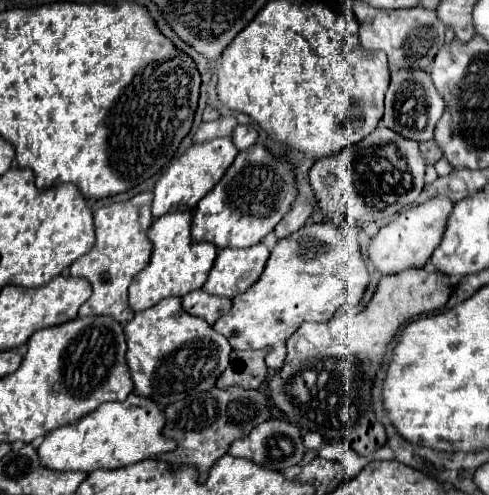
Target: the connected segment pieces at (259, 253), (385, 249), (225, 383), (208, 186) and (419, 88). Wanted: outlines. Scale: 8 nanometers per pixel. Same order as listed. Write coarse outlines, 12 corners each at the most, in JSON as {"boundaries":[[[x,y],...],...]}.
{"boundaries":[[[262,242],[220,250],[202,290],[236,298],[260,278]],[[430,198],[400,212],[370,242],[372,266],[424,266],[454,204]],[[234,350],[218,388],[260,388],[268,366],[260,350]],[[230,136],[192,144],[154,186],[152,216],[194,206],[234,162]],[[394,70],[382,124],[426,142],[444,100],[424,70]]]}

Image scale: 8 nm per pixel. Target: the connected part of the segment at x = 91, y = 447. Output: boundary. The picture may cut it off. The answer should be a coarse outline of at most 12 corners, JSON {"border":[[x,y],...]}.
{"border":[[138,394],[52,430],[52,470],[94,472],[158,458],[162,408]]}

